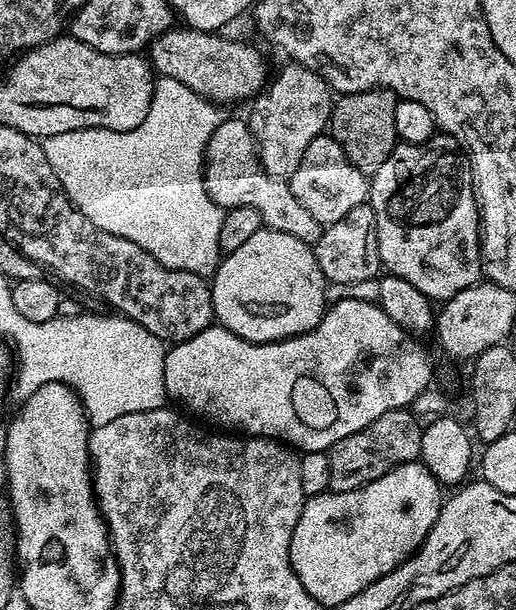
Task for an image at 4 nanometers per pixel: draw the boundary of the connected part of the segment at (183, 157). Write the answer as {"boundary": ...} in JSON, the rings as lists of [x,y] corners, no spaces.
{"boundary":[[[158,76],[154,81],[154,93],[152,94],[150,109],[144,118],[144,122],[140,122],[140,126],[136,126],[127,132],[113,132],[103,128],[72,130],[64,134],[45,137],[41,141],[41,146],[48,158],[48,162],[52,166],[52,170],[56,174],[56,178],[60,182],[62,191],[78,207],[80,214],[84,214],[84,218],[88,218],[88,222],[92,222],[92,226],[96,226],[100,230],[108,230],[108,234],[116,234],[120,238],[128,238],[128,242],[136,242],[136,246],[140,246],[148,254],[152,254],[152,258],[156,258],[166,268],[184,270],[206,278],[216,271],[224,255],[220,250],[220,238],[222,237],[222,227],[224,226],[226,214],[220,205],[217,205],[208,194],[205,189],[205,178],[203,176],[206,147],[212,138],[212,134],[221,126],[224,119],[223,113],[220,114],[218,111],[220,111],[220,108],[215,101],[206,100],[200,94],[188,90],[188,86],[184,86],[184,82],[176,82],[176,78],[171,76]]]}

